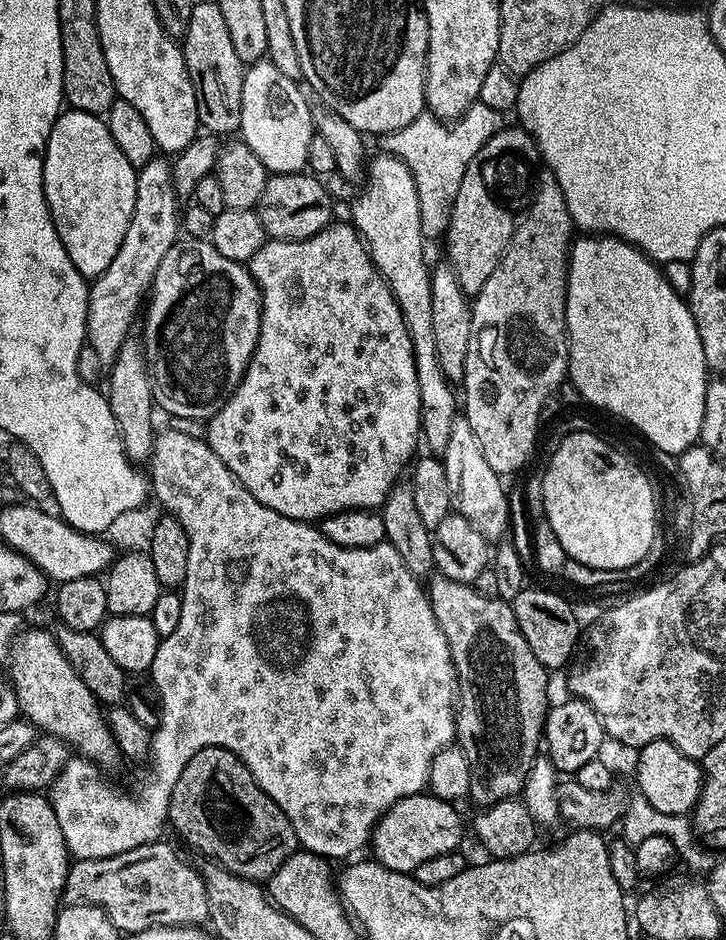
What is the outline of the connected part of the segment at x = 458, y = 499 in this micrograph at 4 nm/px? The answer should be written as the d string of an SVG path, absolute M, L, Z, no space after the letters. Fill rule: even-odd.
M457 419L456 425L450 430L450 442L446 442L442 459L455 515L469 520L474 530L478 530L478 534L482 534L488 541L499 541L508 528L508 496L500 481L503 480L501 473L495 472L486 462L482 446L467 420Z

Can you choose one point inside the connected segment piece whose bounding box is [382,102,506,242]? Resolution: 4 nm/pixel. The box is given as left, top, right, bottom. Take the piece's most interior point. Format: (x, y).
(436, 152)

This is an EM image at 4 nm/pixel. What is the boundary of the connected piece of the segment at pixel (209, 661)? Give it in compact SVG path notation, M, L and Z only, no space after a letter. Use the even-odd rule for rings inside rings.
M176 426L165 432L164 429L157 431L150 467L151 495L154 500L156 496L167 515L182 522L182 530L186 530L186 538L190 542L186 582L182 589L182 618L178 622L178 630L161 639L150 669L150 677L160 691L160 729L157 732L155 729L150 736L152 769L145 774L136 792L123 792L100 773L103 772L101 765L85 760L79 754L68 759L62 774L58 774L52 783L50 799L54 814L58 814L58 826L62 826L62 838L68 847L69 857L76 860L110 858L114 854L126 854L126 850L134 850L134 846L146 846L161 839L168 824L168 807L174 782L178 782L178 774L182 774L186 762L190 762L190 758L194 758L194 754L203 748L233 752L248 767L260 789L280 807L286 818L290 818L303 851L325 858L355 857L355 852L371 841L372 828L386 809L402 798L419 796L427 789L430 762L434 762L441 750L449 747L456 738L456 671L450 658L446 634L442 634L438 618L434 618L425 585L406 568L401 555L387 542L369 548L334 546L334 542L327 540L315 523L286 518L278 514L278 510L262 506L262 502L258 502L258 498L254 498L254 494L250 494L250 490L238 482L222 458L214 454L207 439L182 434Z

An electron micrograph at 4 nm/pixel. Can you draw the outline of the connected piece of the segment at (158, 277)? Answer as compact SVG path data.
M180 238L177 239L174 246L170 246L170 250L166 250L166 258L162 258L162 262L154 274L152 286L146 293L146 307L143 309L142 318L143 314L144 336L142 335L142 343L146 366L148 367L148 377L152 383L152 399L155 407L159 411L161 408L162 411L177 416L177 421L180 422L207 422L211 420L212 416L218 414L220 407L232 396L233 390L240 385L240 380L244 377L244 372L248 368L250 358L256 349L258 334L260 333L260 288L256 284L255 278L250 275L247 267L241 261L231 260L218 254L218 250L214 250L211 239Z

